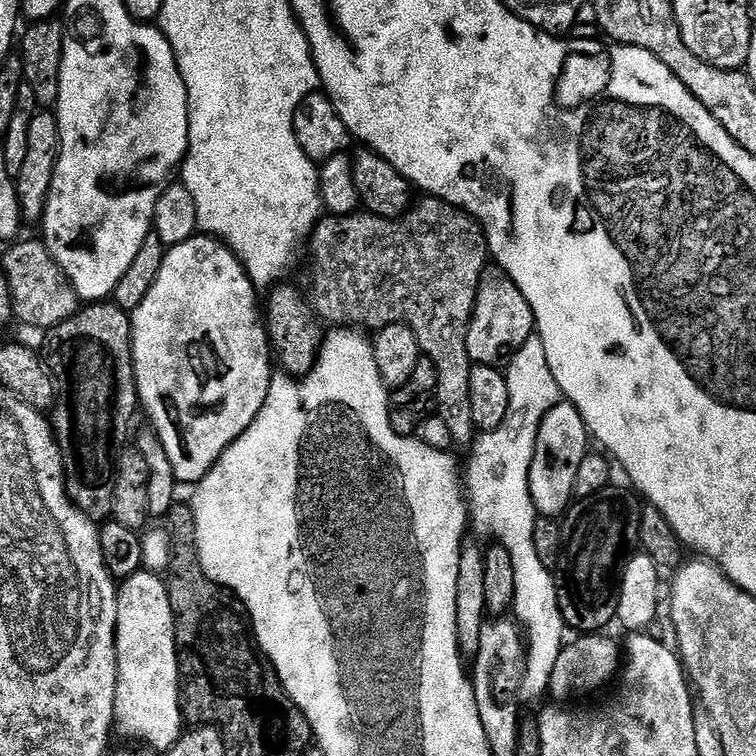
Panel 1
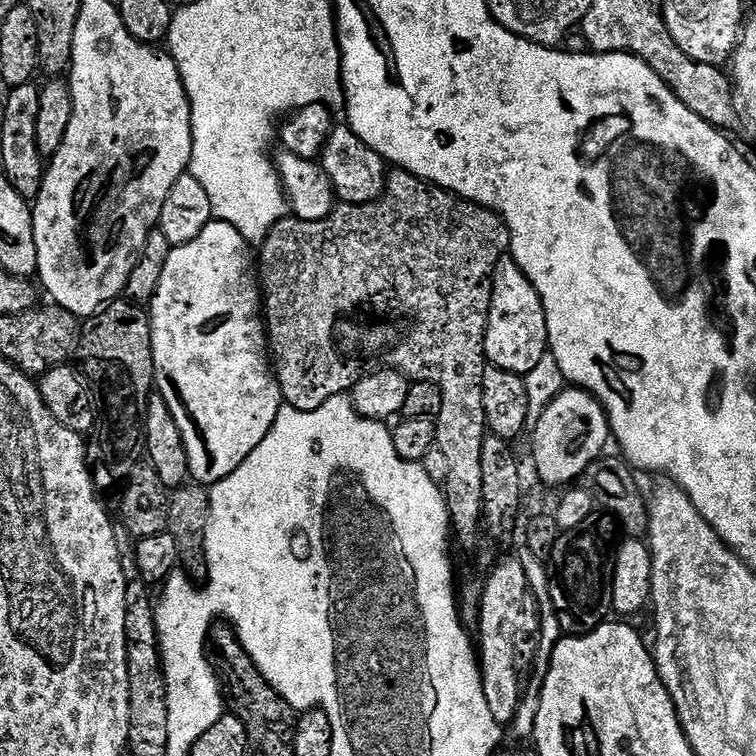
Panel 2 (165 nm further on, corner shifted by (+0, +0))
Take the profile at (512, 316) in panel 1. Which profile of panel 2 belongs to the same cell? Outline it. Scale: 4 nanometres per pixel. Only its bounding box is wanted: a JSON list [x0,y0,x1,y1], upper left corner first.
[484,254,549,377]

